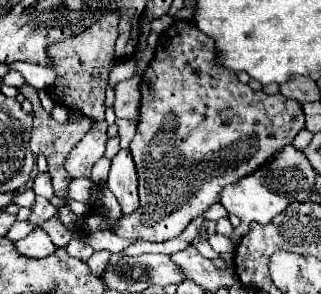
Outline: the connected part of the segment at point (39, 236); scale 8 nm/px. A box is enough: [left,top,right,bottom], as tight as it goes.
[16,228,56,258]

